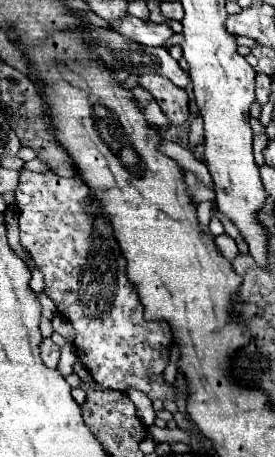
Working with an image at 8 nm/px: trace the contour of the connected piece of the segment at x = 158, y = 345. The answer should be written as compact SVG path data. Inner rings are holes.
M30 170L20 172L20 184L16 188L16 202L20 210L20 242L30 252L36 268L44 274L44 294L52 298L56 310L72 322L76 330L76 354L88 368L92 378L104 388L124 392L134 386L150 396L150 400L176 398L176 388L162 380L162 370L170 358L172 332L162 320L146 320L144 308L138 298L138 290L126 276L126 258L118 248L110 220L100 212L100 200L92 194L92 188L80 178L62 178L54 172L36 174Z

